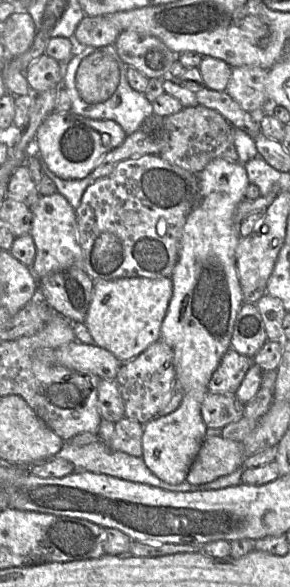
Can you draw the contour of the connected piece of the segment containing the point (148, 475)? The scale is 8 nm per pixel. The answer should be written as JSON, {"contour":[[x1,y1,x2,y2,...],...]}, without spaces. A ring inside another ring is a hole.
{"contour":[[97,440,91,444,82,447,70,445,69,443,64,443,61,450,55,455,55,457,70,461,74,465,75,472,93,472,98,474,106,474,131,482,148,484,150,486,158,487,168,491,205,491,237,486,242,483,242,475,245,470,243,467,239,467,233,473,222,476,215,481,207,484,192,485,187,481,184,481,178,485,171,485,155,476,148,469,142,457,134,457,123,452,112,451,107,444,101,442,100,440]]}

